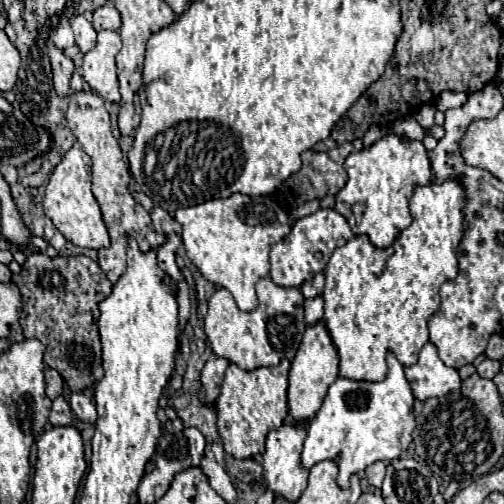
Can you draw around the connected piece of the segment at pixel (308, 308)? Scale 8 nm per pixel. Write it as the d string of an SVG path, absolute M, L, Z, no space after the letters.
M322 296L308 298L304 302L304 312L306 312L306 324L314 324L314 322L322 320L322 316L324 316L324 300L322 300Z

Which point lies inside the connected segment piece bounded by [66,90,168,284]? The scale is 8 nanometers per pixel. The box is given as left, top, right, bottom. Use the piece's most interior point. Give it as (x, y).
(87, 116)

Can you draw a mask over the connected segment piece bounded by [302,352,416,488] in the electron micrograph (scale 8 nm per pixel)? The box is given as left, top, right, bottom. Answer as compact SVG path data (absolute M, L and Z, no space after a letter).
M388 352L388 374L382 382L358 382L350 378L338 378L324 398L322 408L310 420L308 438L302 450L302 466L312 468L320 460L338 458L338 484L348 488L350 476L362 474L366 466L376 460L394 460L398 458L412 442L414 420L414 394L410 382L404 376L404 366L398 358Z

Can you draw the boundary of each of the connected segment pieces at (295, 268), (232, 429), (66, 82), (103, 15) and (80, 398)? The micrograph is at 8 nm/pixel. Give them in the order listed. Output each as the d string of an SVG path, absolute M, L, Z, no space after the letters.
M320 208L310 216L298 218L292 226L292 232L276 242L270 250L270 276L280 286L302 286L306 280L312 280L314 274L322 272L334 252L334 248L344 246L352 238L352 230L342 214L338 214L334 208Z
M282 360L278 366L260 366L252 372L230 364L222 384L222 392L216 400L218 432L224 442L224 450L234 458L252 458L264 452L266 434L282 424L288 416L288 370L290 360Z
M50 46L50 62L52 62L52 74L54 74L54 88L58 96L70 94L70 78L74 72L74 64L64 52L60 52L56 46Z
M110 4L100 6L94 12L92 26L94 26L96 32L100 32L100 30L118 30L120 28L120 14L118 14L118 10L114 6L110 6Z
M74 392L74 394L72 394L72 398L70 398L70 408L72 408L72 412L76 414L78 420L88 422L88 424L94 424L94 422L96 422L96 406L94 406L94 402L92 402L88 396L84 396L82 392Z

